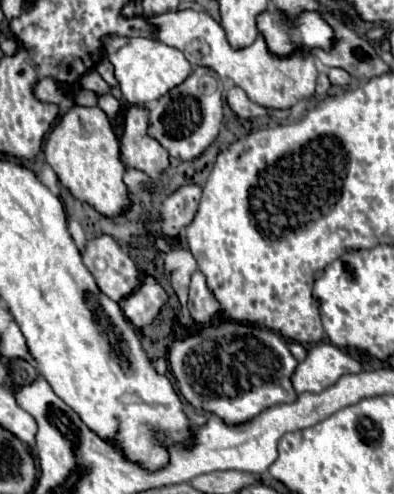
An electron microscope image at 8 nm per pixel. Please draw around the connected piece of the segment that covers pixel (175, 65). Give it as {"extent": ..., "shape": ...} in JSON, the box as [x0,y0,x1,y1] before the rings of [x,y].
{"extent":[103,38,193,106],"shape":[[[105,38],[103,52],[107,60],[111,60],[111,64],[115,66],[115,76],[121,84],[125,100],[133,106],[143,106],[151,100],[159,100],[193,72],[193,66],[177,48],[147,38]]]}

